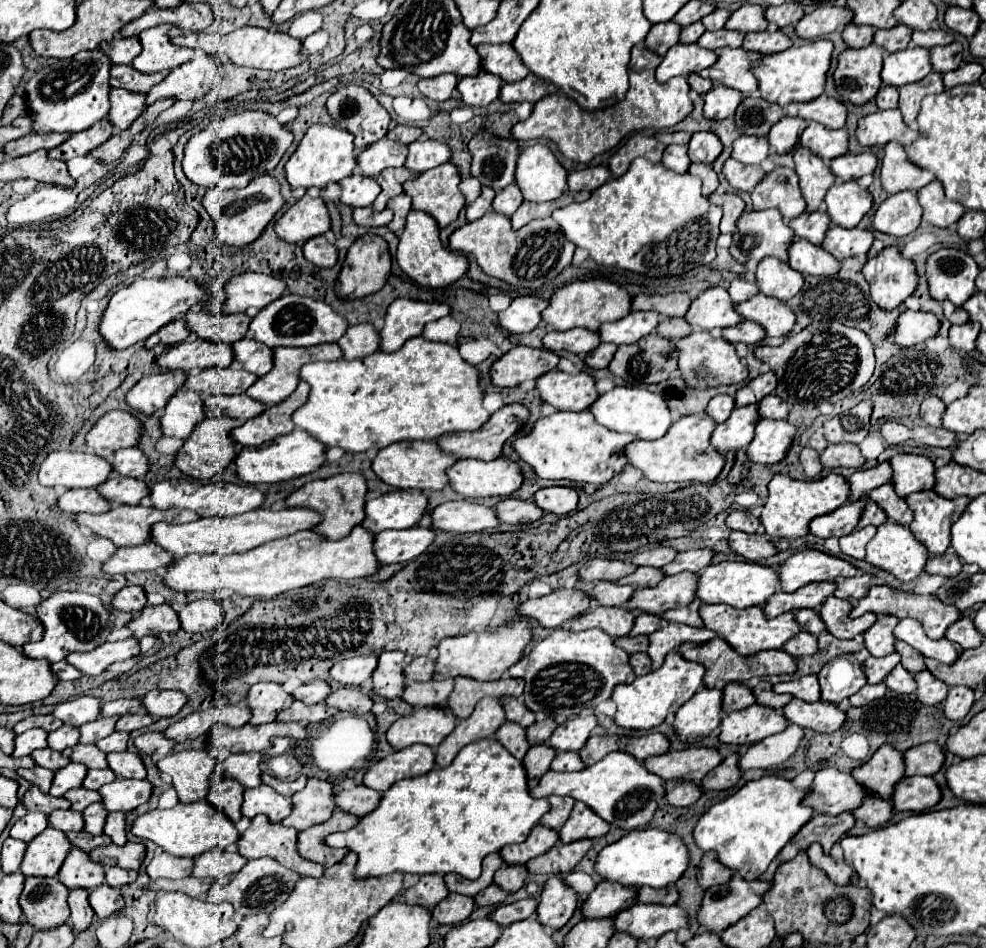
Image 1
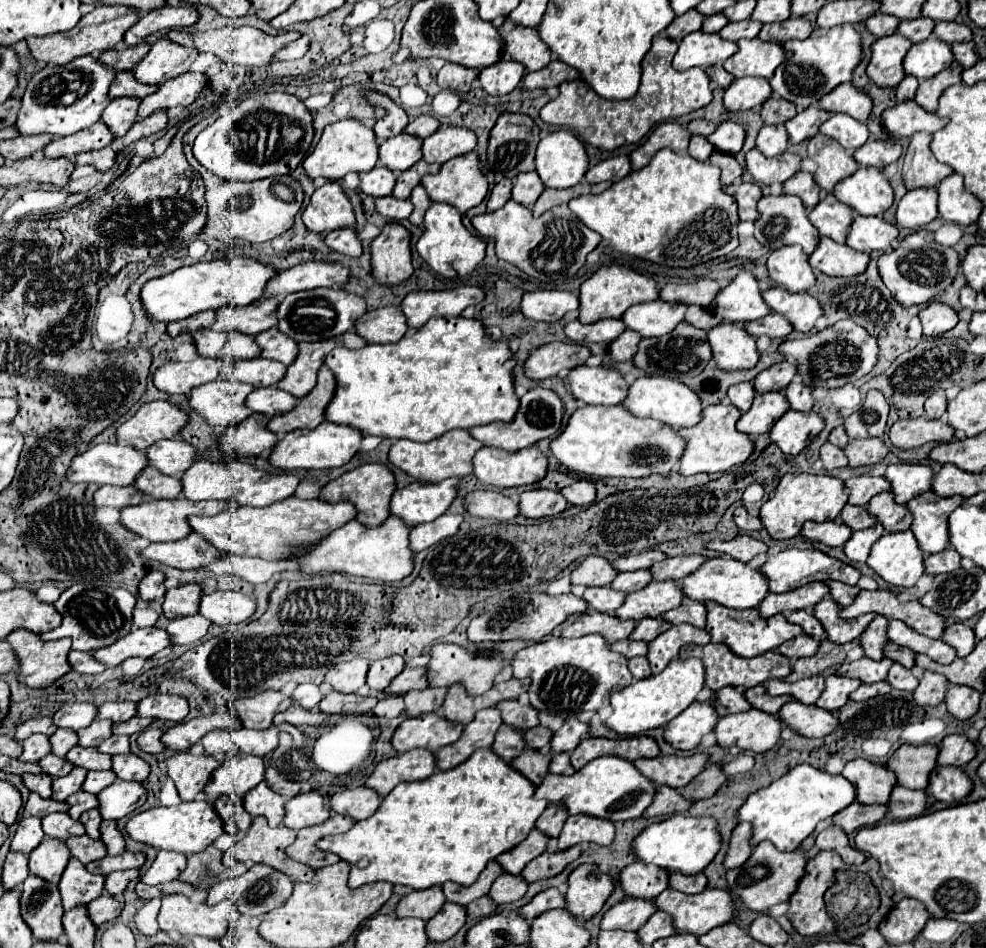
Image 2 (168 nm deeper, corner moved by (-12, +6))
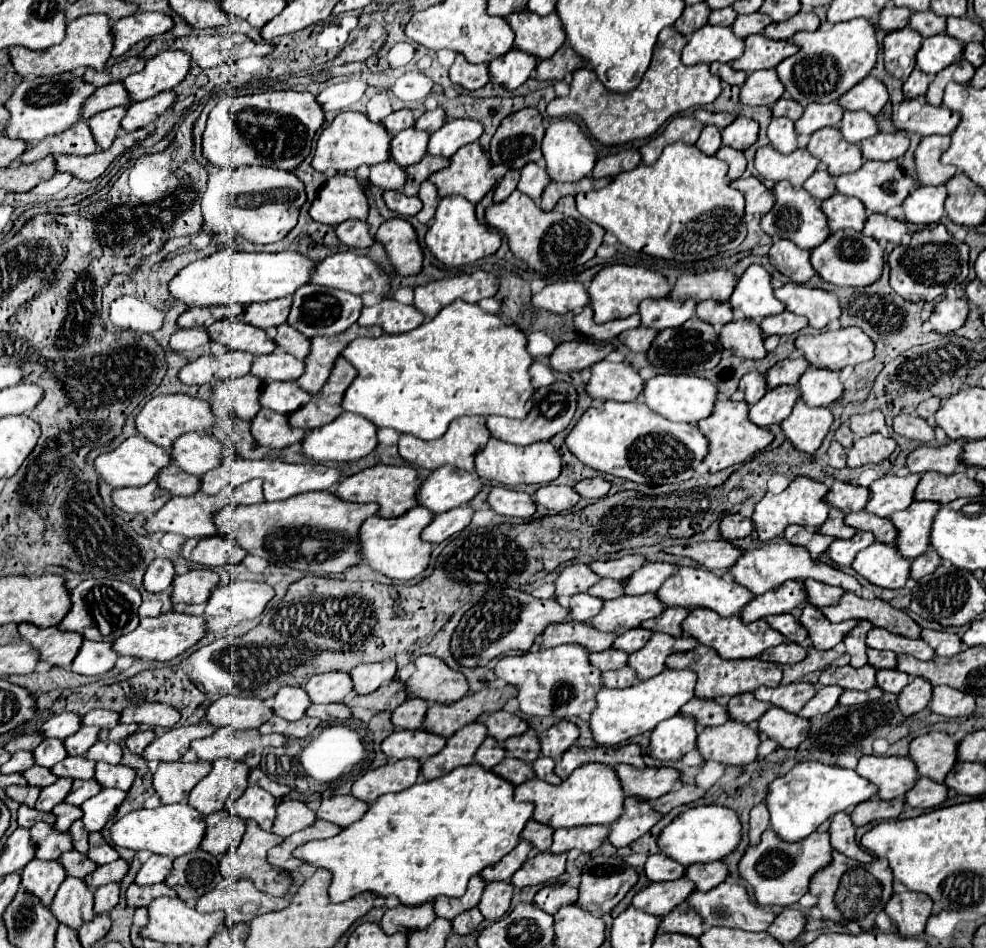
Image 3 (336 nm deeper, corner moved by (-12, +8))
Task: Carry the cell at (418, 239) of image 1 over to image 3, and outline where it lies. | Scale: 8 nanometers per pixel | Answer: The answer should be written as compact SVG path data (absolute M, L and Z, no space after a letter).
M453 195L453 197L439 199L435 221L425 235L425 245L433 251L433 255L441 263L445 263L449 267L459 267L459 265L467 265L467 263L473 263L481 257L495 253L501 247L501 235L495 233L491 227L479 223L473 203L469 203L461 195L457 195L457 197Z

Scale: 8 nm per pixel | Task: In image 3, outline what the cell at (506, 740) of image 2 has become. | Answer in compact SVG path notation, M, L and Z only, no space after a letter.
M487 737L481 747L475 753L475 763L481 763L481 767L491 769L495 767L501 759L505 757L505 749L501 747L501 743L497 743L493 737Z

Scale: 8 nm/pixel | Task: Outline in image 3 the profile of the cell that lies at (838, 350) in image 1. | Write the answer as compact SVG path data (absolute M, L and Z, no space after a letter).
M859 327L825 331L819 335L799 335L795 345L803 351L811 367L831 371L869 361L875 349L875 343Z

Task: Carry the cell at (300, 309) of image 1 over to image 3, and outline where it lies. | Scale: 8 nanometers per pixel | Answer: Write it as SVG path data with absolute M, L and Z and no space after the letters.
M305 285L295 291L293 307L291 307L287 323L291 327L297 327L297 331L307 335L309 339L317 337L317 335L327 335L327 337L339 335L339 333L347 331L353 323L357 323L361 307L363 307L361 297L357 297L353 293L345 293L345 291L329 289L329 287L321 287L321 285Z

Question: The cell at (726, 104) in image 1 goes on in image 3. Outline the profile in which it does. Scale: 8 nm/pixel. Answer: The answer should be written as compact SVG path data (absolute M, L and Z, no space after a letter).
M775 69L757 71L747 77L741 87L741 103L745 105L773 105L781 99L785 87Z

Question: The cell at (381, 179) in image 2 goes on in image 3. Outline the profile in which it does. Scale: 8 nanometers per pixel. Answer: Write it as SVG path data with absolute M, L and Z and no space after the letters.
M385 161L385 163L377 163L371 167L371 175L369 175L369 181L373 185L385 185L381 189L399 189L399 187L393 187L393 185L403 185L407 179L405 175L405 169L397 163L391 163L391 161Z

